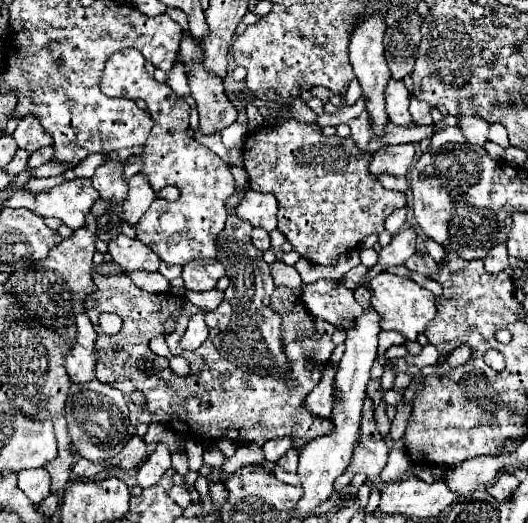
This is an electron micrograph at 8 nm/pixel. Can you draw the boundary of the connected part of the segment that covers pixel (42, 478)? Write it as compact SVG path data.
M24 469L18 471L18 487L28 495L28 499L38 505L50 495L50 477L46 469Z

